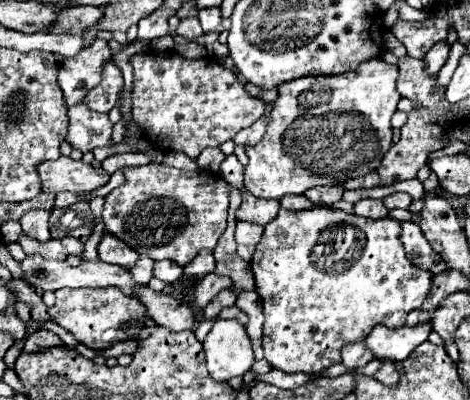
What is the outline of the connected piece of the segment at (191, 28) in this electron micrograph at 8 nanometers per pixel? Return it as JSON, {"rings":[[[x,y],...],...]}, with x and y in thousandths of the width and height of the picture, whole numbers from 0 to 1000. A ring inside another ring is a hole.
{"rings":[[[419,43],[389,48],[389,53],[381,58],[381,68],[377,68],[377,88],[394,93],[398,103],[415,103],[415,98],[423,98],[423,93],[432,88],[432,73],[428,73]]]}

